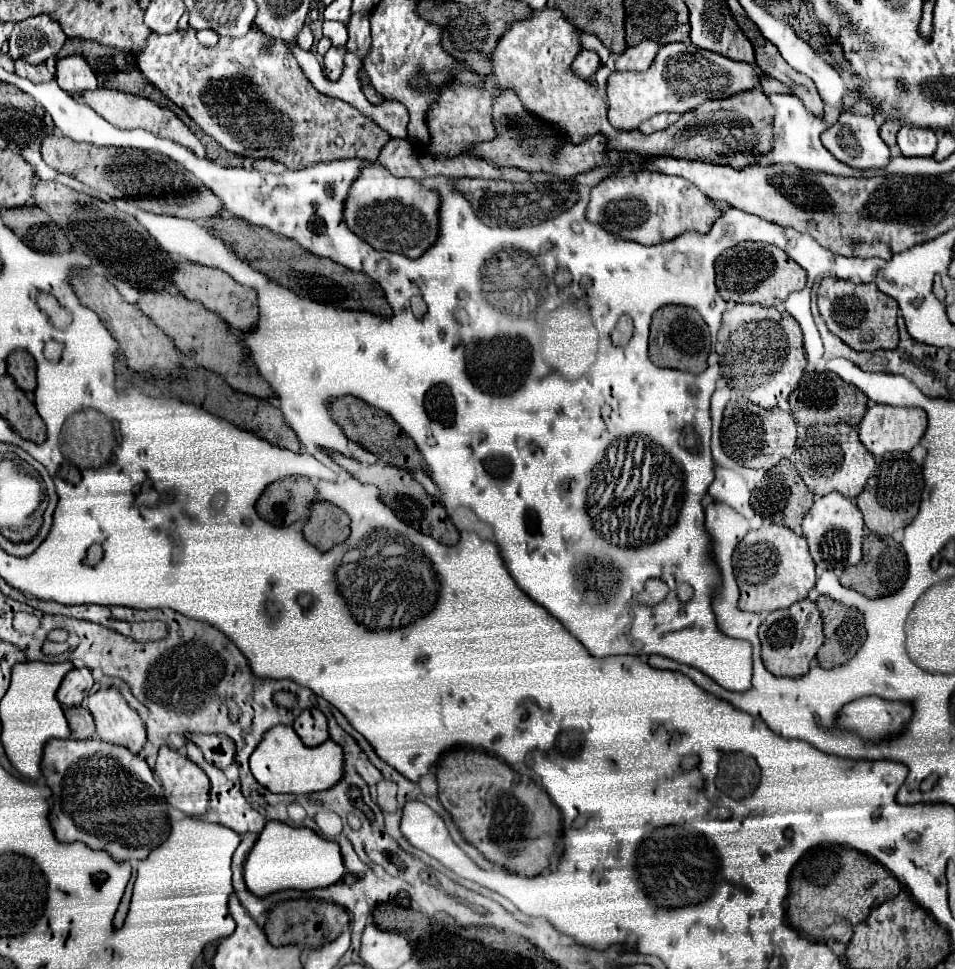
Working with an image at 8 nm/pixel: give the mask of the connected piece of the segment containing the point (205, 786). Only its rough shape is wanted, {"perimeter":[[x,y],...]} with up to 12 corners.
{"perimeter":[[171,747],[155,773],[169,805],[205,815],[209,779]]}

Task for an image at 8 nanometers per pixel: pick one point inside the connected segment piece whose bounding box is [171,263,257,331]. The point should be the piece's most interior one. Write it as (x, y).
(237, 306)

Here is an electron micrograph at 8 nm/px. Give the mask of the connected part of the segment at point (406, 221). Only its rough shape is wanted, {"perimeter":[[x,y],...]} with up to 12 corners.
{"perimeter":[[367,165],[345,225],[417,259],[437,241],[439,195]]}

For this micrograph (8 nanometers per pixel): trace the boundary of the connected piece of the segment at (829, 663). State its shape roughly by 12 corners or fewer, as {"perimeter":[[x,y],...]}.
{"perimeter":[[819,595],[825,643],[817,659],[831,669],[865,643],[865,619]]}

